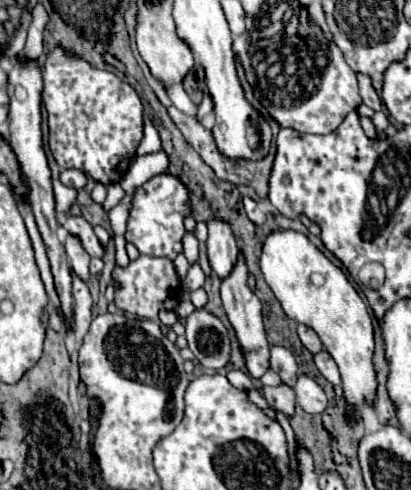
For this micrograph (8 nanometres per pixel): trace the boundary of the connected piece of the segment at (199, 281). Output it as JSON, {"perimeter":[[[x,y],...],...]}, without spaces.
{"perimeter":[[[197,262],[191,264],[191,268],[189,268],[187,276],[185,276],[185,284],[183,284],[183,288],[189,290],[189,292],[195,292],[197,288],[203,286],[203,282],[205,282],[205,274],[203,274],[201,266],[199,266]]]}

